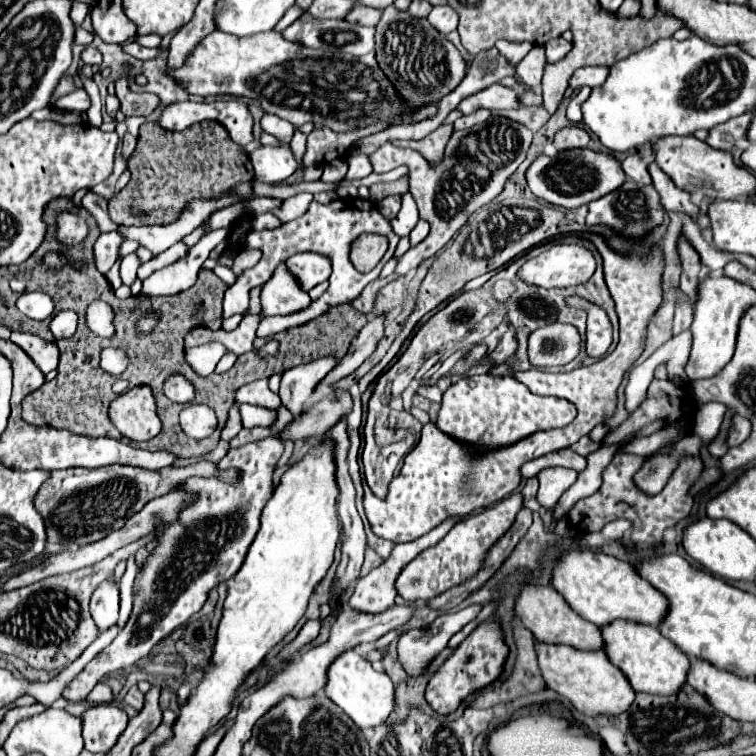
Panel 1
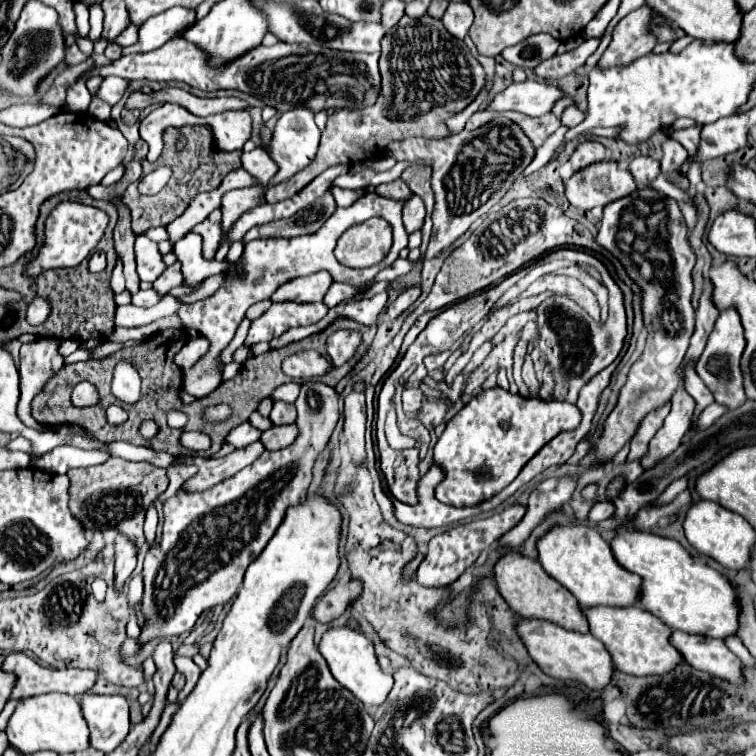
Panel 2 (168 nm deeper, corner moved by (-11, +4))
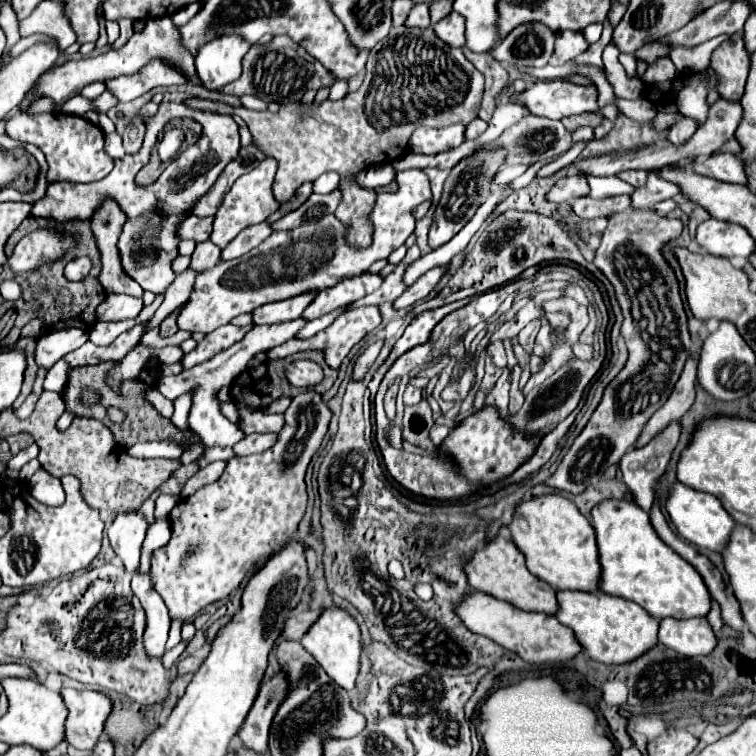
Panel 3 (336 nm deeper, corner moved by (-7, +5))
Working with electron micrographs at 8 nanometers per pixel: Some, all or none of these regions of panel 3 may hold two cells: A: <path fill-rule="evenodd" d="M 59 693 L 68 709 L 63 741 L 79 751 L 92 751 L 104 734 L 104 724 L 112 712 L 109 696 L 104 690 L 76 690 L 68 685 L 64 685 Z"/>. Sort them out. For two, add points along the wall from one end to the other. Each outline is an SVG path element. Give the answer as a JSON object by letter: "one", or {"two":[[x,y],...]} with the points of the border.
{"A":"one"}

